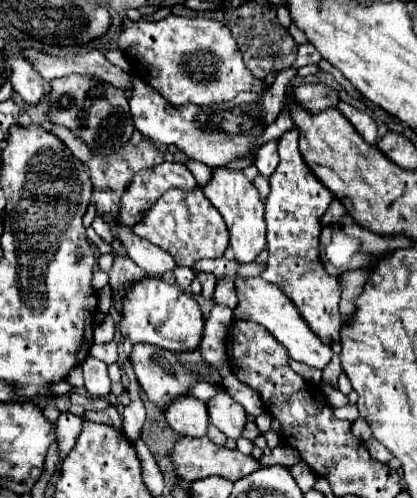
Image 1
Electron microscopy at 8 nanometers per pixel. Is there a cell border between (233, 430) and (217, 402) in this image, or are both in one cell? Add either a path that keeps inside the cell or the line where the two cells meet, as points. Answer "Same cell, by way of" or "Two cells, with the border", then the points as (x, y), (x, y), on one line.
Same cell, by way of (225, 416)

